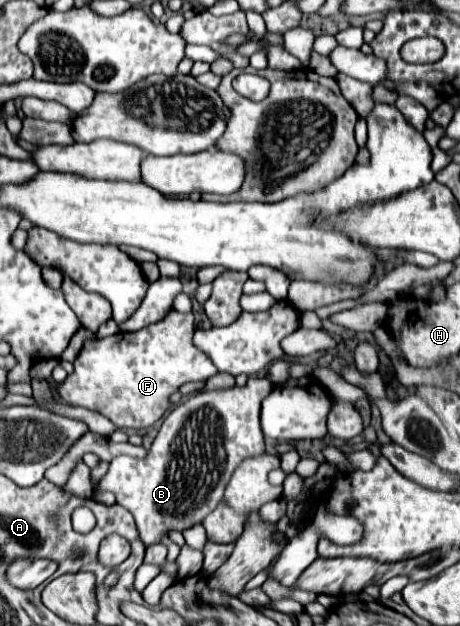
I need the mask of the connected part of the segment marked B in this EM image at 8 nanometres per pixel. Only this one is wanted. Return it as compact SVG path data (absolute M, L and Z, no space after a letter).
M262 376L248 378L246 386L242 388L234 386L228 390L194 394L168 412L158 436L152 442L152 448L144 458L116 456L110 462L108 474L98 484L98 492L108 490L116 494L116 502L130 510L130 514L136 520L140 540L146 548L160 544L170 530L184 532L200 524L222 502L224 488L238 464L250 456L260 456L266 452L264 436L260 430L260 402L272 392L272 388L274 384Z

